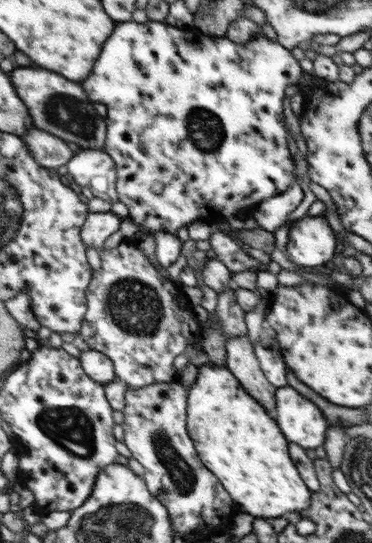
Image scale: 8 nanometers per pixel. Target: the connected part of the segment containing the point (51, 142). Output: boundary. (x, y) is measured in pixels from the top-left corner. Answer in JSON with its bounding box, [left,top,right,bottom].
[19,125,75,169]

